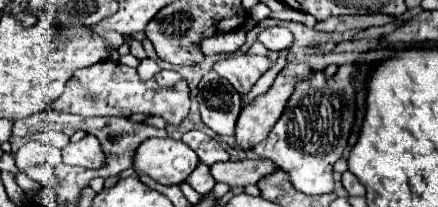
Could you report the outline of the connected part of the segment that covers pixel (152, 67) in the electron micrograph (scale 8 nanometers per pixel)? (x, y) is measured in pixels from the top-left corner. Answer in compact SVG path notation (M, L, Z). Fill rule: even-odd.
M145 58L145 60L141 60L141 64L139 64L139 76L143 78L143 80L149 80L149 78L153 78L161 68L151 60L151 58Z

